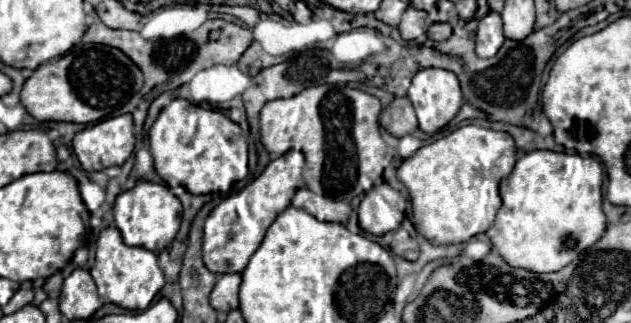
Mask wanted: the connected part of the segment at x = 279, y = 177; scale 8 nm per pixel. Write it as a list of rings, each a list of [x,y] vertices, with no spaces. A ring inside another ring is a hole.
[[[297,150],[285,152],[267,164],[267,168],[241,192],[225,198],[205,220],[203,234],[203,256],[207,256],[207,268],[215,274],[243,272],[251,254],[259,248],[267,228],[273,224],[289,204],[293,194],[303,186],[303,154]]]

